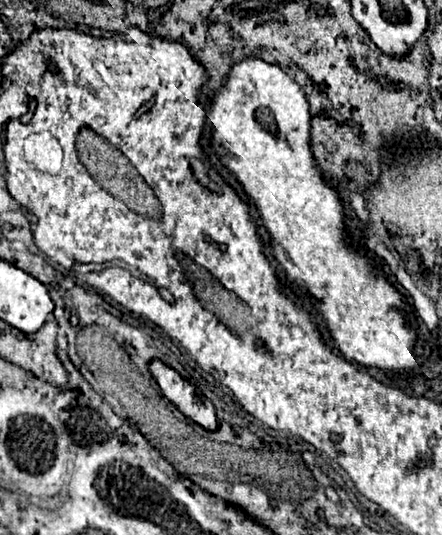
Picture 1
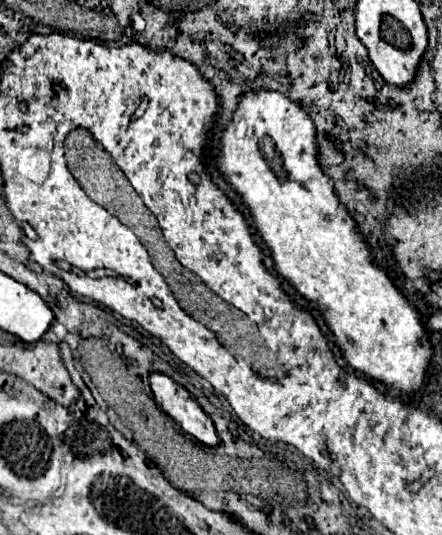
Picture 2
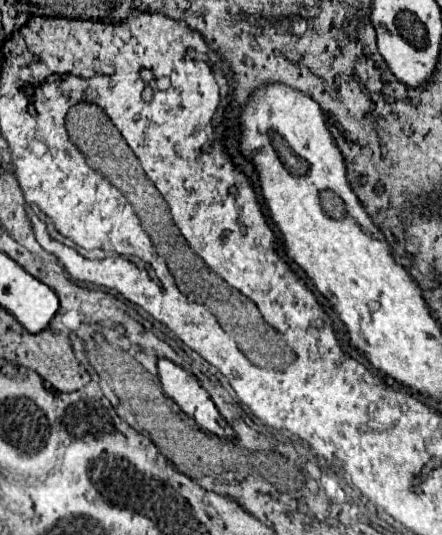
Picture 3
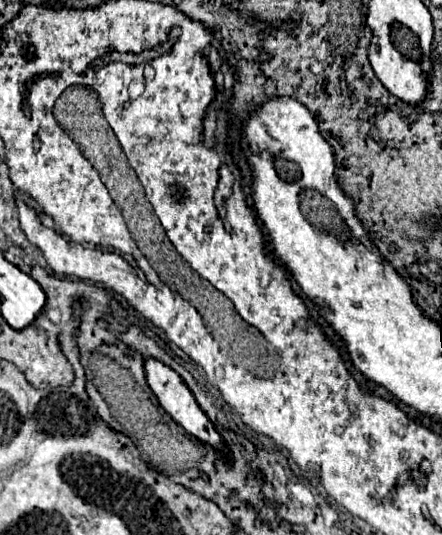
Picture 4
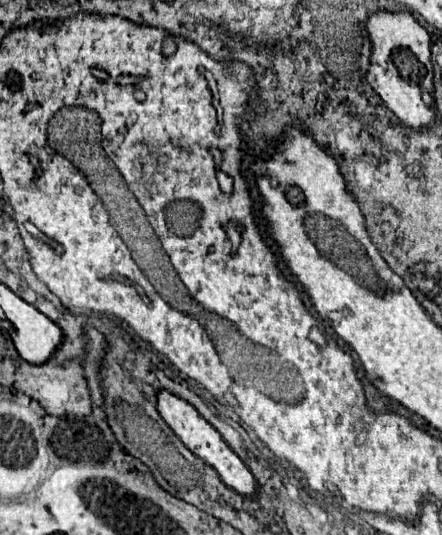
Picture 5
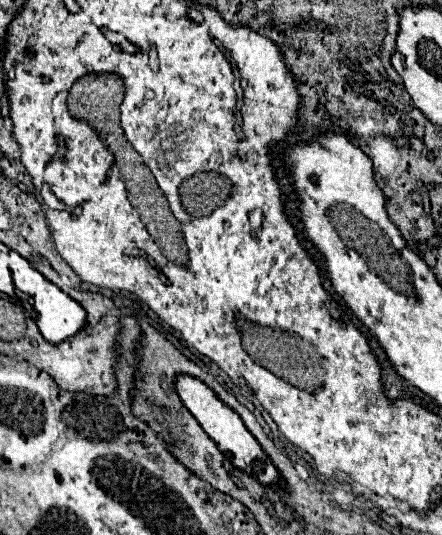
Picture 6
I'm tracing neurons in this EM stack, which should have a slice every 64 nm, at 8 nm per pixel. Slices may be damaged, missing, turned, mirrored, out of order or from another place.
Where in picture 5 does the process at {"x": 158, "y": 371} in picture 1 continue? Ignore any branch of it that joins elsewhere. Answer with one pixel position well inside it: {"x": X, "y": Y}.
{"x": 198, "y": 436}

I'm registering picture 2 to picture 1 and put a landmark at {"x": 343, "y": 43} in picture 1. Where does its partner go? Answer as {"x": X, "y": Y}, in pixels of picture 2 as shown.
{"x": 343, "y": 62}

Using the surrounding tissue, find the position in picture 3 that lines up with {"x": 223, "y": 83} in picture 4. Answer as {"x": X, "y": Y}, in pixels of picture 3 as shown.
{"x": 235, "y": 86}

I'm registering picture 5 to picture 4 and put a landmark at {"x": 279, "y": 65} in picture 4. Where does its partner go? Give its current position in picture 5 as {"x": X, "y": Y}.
{"x": 270, "y": 83}

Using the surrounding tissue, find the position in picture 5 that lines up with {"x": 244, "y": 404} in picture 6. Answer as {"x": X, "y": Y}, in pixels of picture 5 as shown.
{"x": 233, "y": 425}

